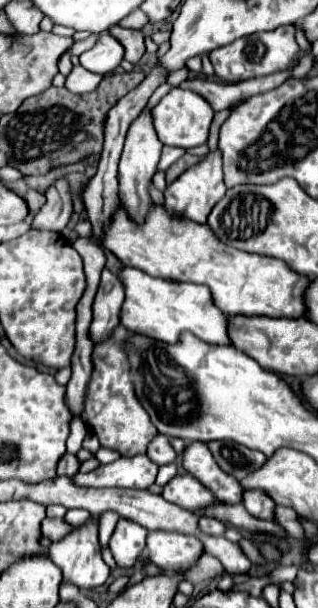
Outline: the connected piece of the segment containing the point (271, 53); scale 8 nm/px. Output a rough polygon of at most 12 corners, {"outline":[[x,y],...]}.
{"outline":[[294,27],[210,51],[214,75],[238,83],[286,69]]}

